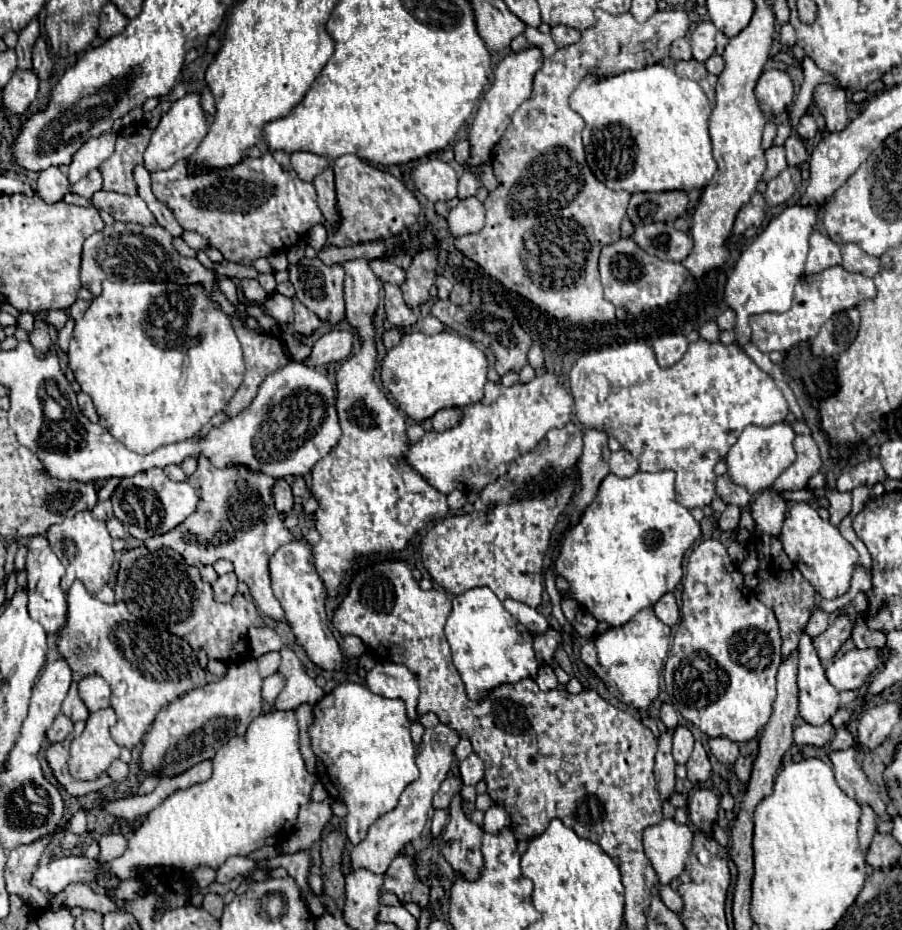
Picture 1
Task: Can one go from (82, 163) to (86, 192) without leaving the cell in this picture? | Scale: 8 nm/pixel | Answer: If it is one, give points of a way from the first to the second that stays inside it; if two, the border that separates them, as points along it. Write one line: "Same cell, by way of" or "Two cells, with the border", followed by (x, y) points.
Two cells, with the border (70, 185), (76, 184), (77, 182), (79, 182), (79, 180), (82, 180), (85, 176), (87, 176), (89, 172), (99, 169)

